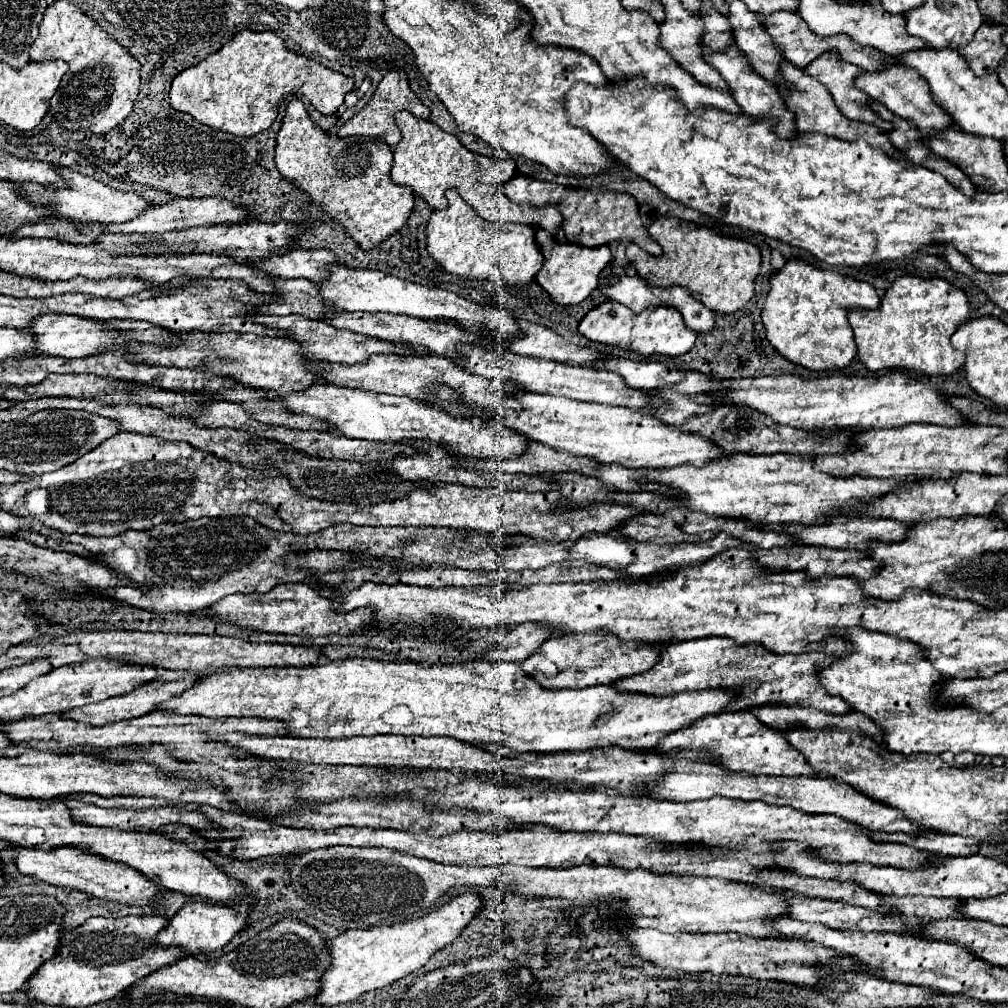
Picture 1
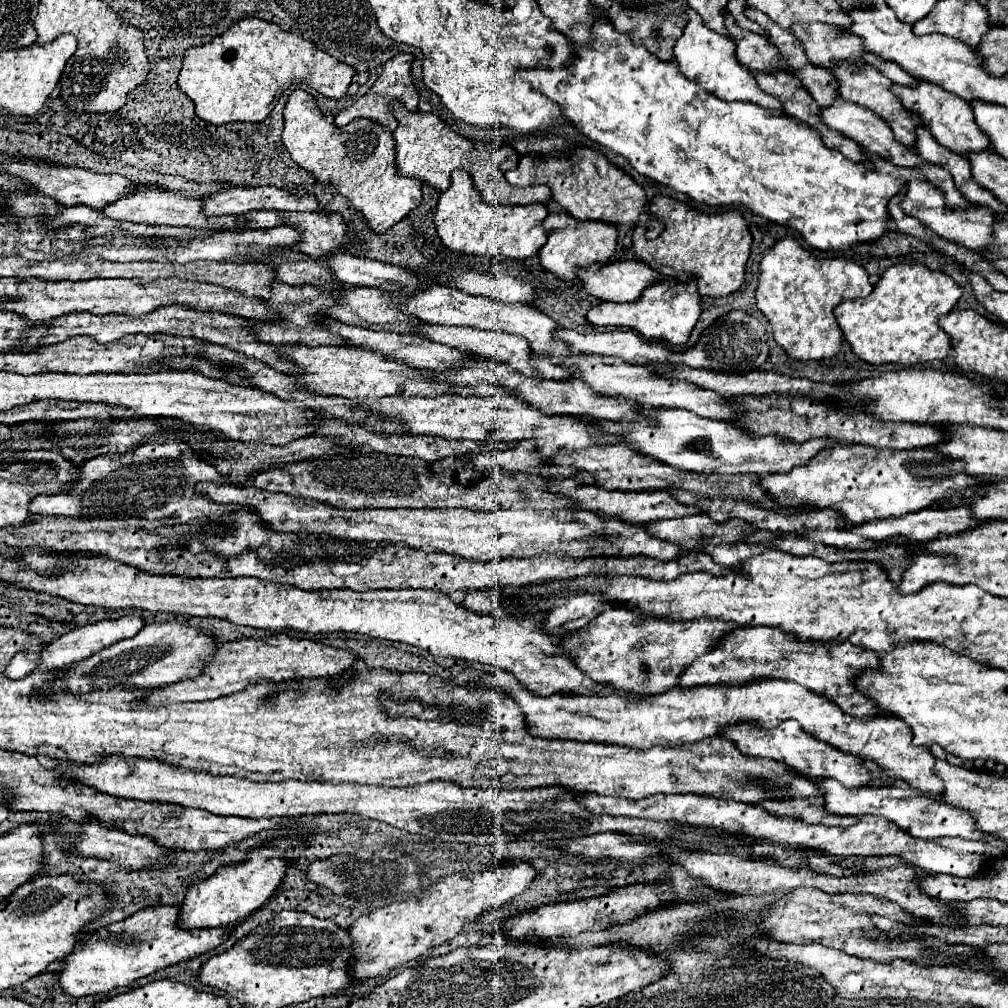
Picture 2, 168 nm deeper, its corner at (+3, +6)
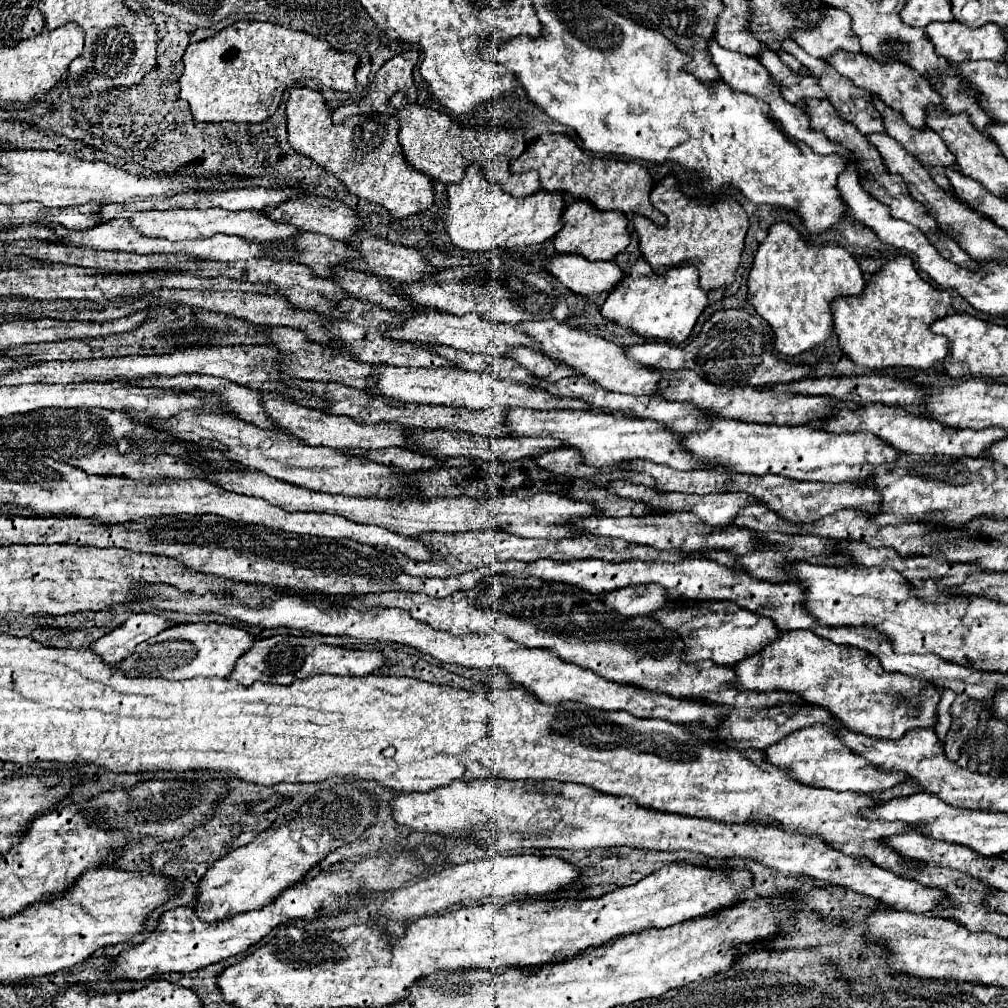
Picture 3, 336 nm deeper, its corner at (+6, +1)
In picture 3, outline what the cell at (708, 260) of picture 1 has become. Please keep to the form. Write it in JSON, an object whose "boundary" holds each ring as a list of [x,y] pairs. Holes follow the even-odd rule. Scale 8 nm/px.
{"boundary":[[[665,177],[653,191],[651,203],[667,217],[667,225],[659,227],[645,217],[635,217],[633,225],[639,235],[639,249],[643,259],[655,273],[680,265],[693,265],[699,269],[701,289],[713,291],[729,287],[735,281],[735,271],[741,261],[743,241],[747,235],[749,219],[735,199],[695,201],[679,193],[673,177]]]}

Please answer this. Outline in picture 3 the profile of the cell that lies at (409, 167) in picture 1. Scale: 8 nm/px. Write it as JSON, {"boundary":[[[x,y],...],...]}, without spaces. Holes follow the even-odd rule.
{"boundary":[[[395,93],[391,97],[391,105],[397,107],[397,123],[399,123],[399,145],[403,147],[405,161],[419,169],[423,175],[427,175],[433,181],[451,185],[459,183],[467,167],[471,163],[483,165],[485,177],[493,183],[497,183],[505,193],[513,197],[527,197],[537,191],[541,191],[539,185],[539,173],[523,173],[523,175],[511,175],[509,173],[509,161],[517,159],[525,151],[525,138],[509,135],[503,131],[503,127],[461,127],[455,119],[449,115],[421,107],[417,103],[407,103],[403,93]]]}

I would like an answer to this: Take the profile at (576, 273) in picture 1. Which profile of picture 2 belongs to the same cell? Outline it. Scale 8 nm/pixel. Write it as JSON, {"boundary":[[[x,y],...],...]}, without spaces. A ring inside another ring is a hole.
{"boundary":[[[568,212],[550,214],[544,220],[544,230],[548,234],[548,242],[540,250],[540,262],[546,270],[556,274],[566,282],[578,282],[576,268],[588,268],[590,264],[604,264],[616,250],[618,244],[618,228],[614,224],[598,224],[598,222],[582,222],[574,220]]]}

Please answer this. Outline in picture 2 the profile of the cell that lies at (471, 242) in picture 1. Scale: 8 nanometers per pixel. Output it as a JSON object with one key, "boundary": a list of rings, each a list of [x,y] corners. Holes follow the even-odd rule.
{"boundary":[[[466,170],[452,172],[452,184],[446,192],[442,192],[436,208],[436,230],[442,244],[450,250],[476,254],[476,256],[498,256],[504,254],[508,258],[530,258],[546,244],[546,232],[542,228],[542,220],[548,216],[546,204],[532,204],[532,206],[508,206],[508,204],[490,204],[484,202],[480,192],[474,186],[472,176]]]}

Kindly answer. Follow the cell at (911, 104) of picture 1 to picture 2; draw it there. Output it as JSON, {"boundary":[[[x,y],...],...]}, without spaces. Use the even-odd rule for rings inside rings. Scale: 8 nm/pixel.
{"boundary":[[[920,80],[920,86],[914,90],[904,88],[904,86],[894,86],[892,90],[902,100],[904,108],[910,112],[916,112],[926,122],[932,136],[950,152],[966,156],[966,154],[974,154],[974,152],[982,152],[982,150],[992,150],[990,138],[974,122],[974,112],[970,108],[970,104],[966,100],[962,100],[960,96],[954,96],[952,92],[946,92],[938,84],[930,84],[926,80]]]}

